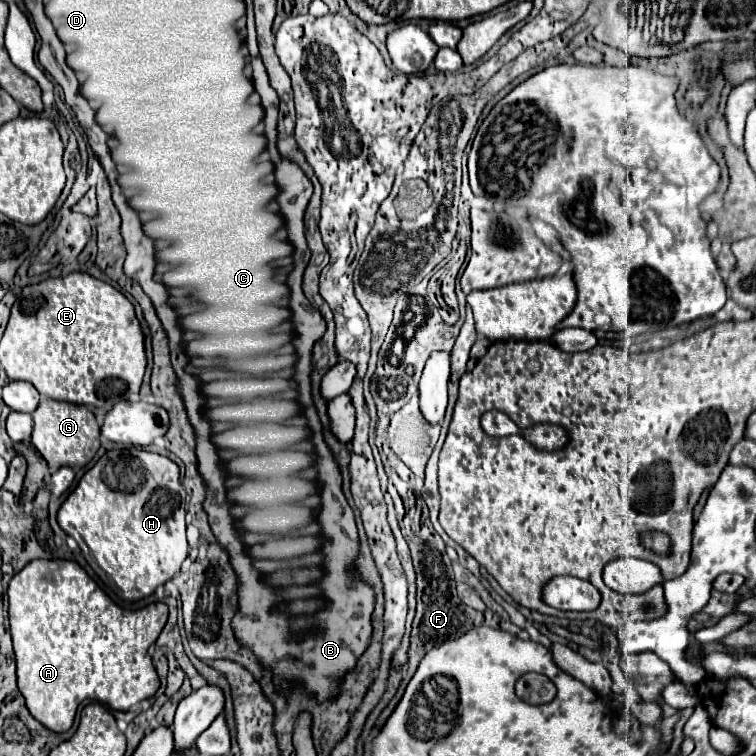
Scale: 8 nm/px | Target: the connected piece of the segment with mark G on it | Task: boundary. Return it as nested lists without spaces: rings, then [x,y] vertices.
[[[43,398],[33,412],[33,422],[33,446],[47,460],[51,472],[61,466],[85,466],[99,450],[99,424],[87,406]]]

